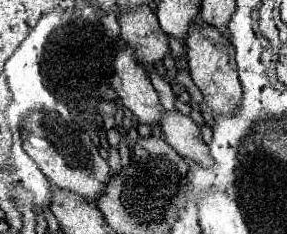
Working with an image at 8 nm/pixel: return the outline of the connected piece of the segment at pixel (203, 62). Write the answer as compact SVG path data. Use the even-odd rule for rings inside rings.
M198 18L188 32L186 38L186 54L188 54L188 68L194 84L200 88L204 102L210 106L212 112L234 116L242 104L242 86L238 80L238 66L234 58L234 46L230 40L220 34L218 30L210 28L202 18Z

